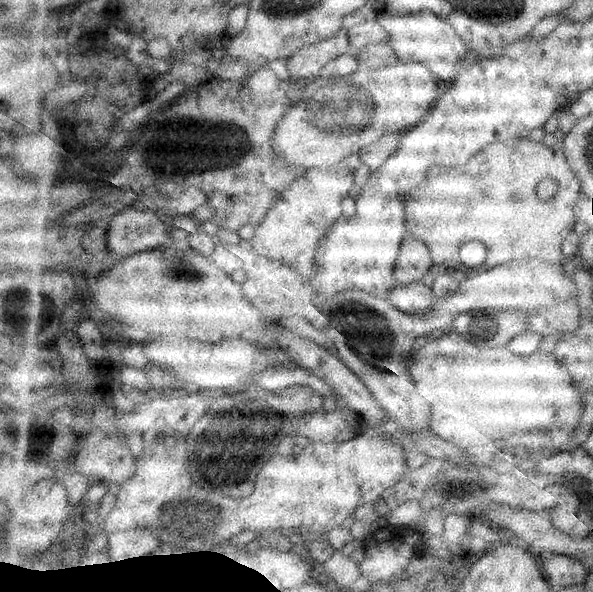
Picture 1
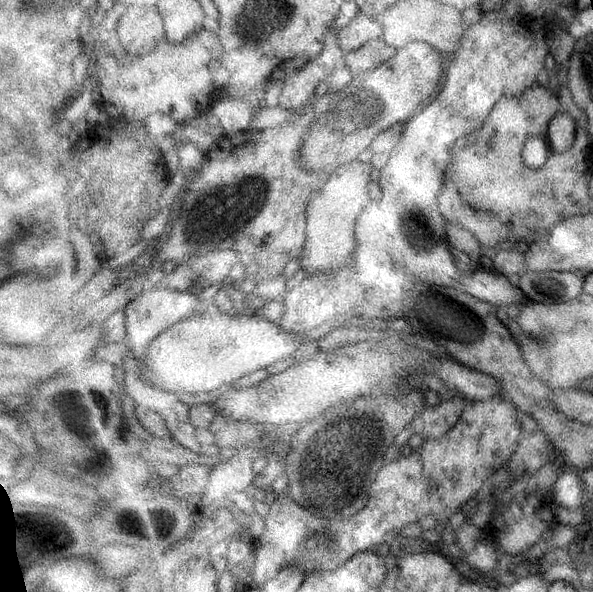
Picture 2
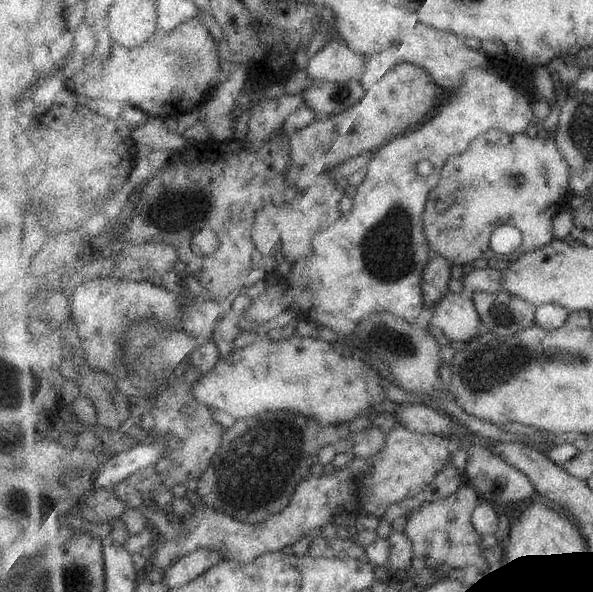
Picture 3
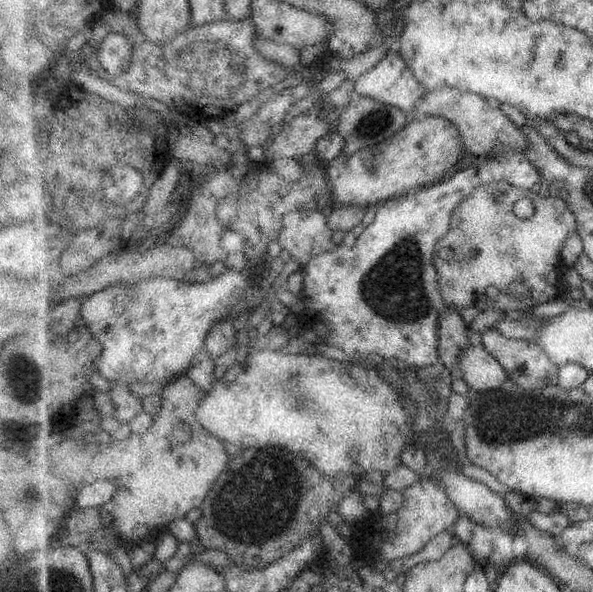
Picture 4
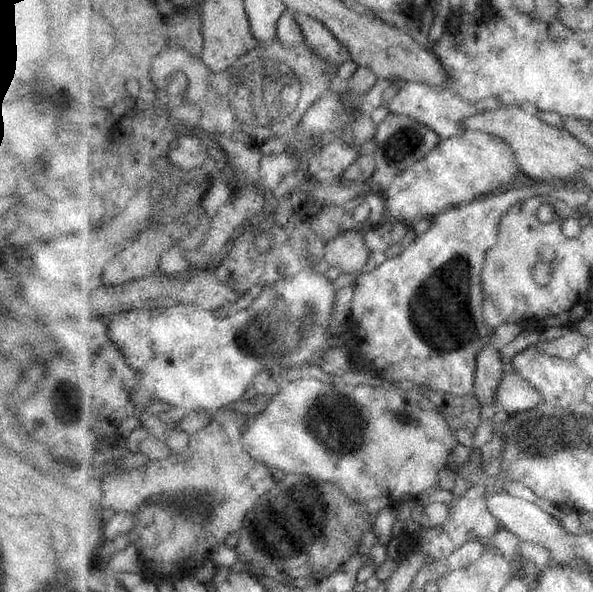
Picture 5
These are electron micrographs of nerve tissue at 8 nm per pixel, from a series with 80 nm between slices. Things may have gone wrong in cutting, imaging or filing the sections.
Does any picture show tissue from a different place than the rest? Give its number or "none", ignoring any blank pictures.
none

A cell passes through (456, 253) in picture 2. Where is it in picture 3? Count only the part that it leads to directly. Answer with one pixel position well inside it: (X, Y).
(436, 283)

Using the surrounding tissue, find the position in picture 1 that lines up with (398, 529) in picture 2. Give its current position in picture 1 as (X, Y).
(278, 525)

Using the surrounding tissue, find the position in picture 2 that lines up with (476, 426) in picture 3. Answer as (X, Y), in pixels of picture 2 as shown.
(552, 387)

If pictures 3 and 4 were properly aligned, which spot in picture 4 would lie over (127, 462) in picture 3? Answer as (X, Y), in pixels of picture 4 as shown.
(123, 482)

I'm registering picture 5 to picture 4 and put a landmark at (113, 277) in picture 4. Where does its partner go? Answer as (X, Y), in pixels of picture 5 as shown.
(154, 296)

